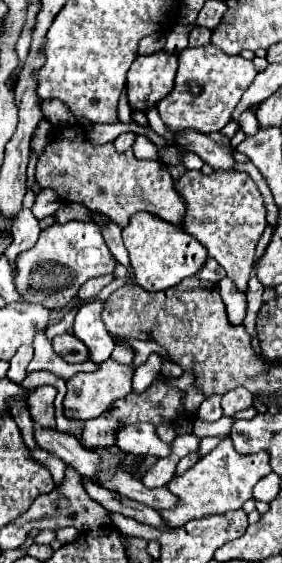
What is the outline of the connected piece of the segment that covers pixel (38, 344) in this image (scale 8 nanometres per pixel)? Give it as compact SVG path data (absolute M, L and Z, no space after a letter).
M38 329L36 331L32 345L34 345L34 359L28 365L28 373L34 373L34 371L50 371L56 377L68 381L68 377L76 375L78 371L96 371L98 369L98 365L92 363L92 361L84 361L82 365L64 363L64 359L60 359L52 351L52 345L50 345L44 329Z

